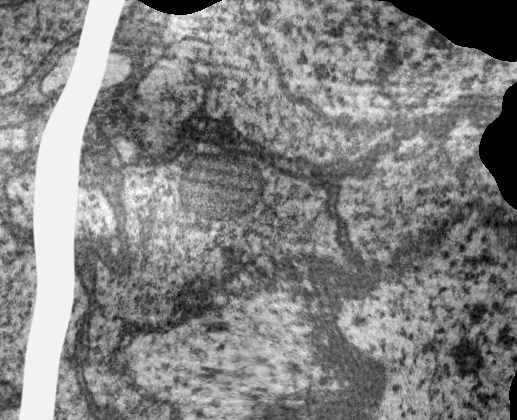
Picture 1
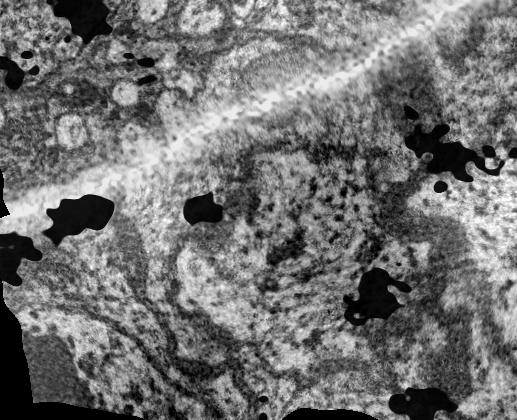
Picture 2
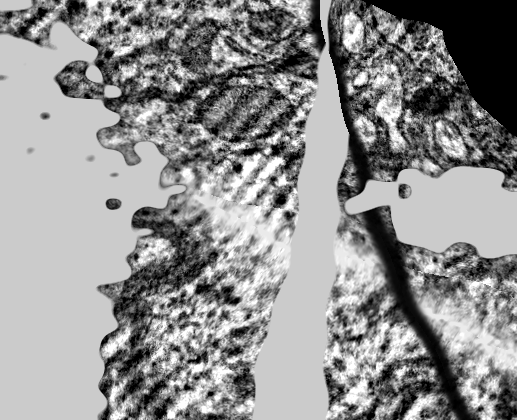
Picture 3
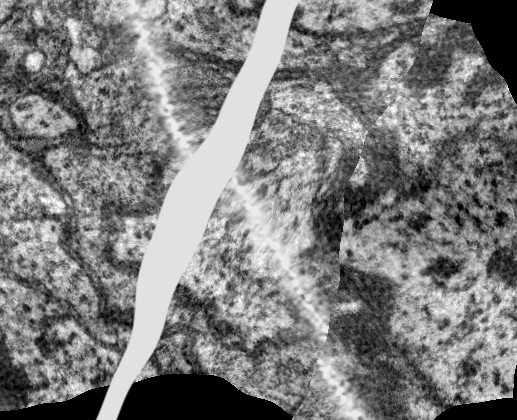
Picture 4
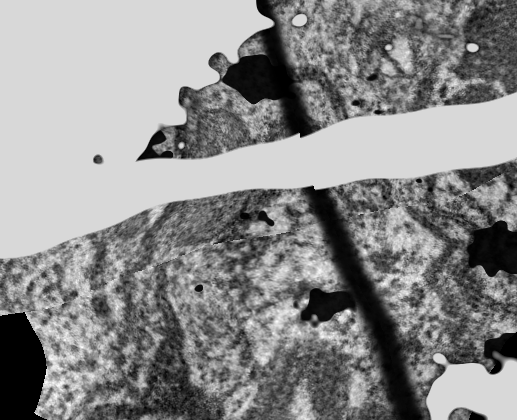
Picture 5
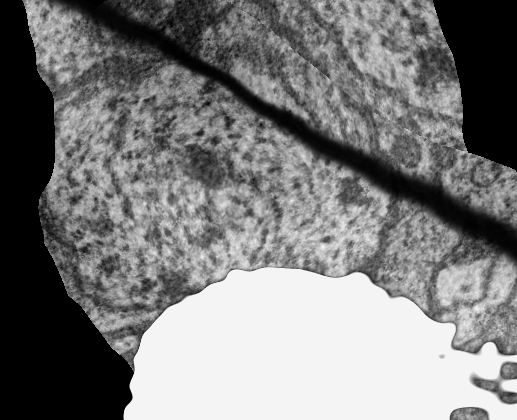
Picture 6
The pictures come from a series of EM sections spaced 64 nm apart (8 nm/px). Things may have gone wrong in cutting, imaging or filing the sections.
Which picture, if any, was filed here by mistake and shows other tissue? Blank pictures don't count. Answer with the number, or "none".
none

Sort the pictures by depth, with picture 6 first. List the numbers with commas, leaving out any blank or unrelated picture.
6, 5, 3, 2, 4, 1

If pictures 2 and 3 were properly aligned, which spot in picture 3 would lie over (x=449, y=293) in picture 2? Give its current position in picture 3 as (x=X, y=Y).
(x=129, y=352)

